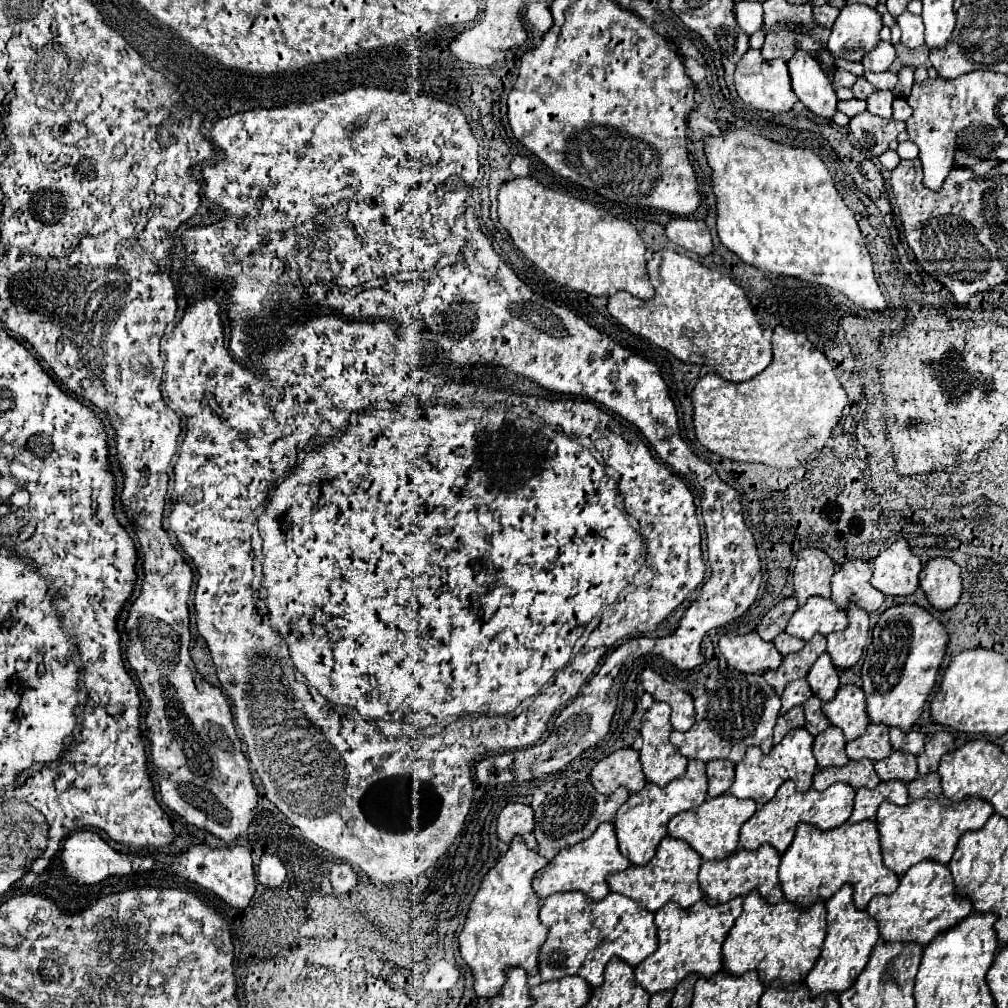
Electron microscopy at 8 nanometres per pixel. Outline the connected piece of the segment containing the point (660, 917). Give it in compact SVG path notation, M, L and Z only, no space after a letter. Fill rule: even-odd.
M736 897L724 905L708 905L706 901L698 901L692 909L682 909L676 903L664 905L656 913L658 949L634 969L638 985L654 995L674 989L688 973L696 973L700 977L712 977L718 973L722 969L722 943L742 913L742 901L742 897Z

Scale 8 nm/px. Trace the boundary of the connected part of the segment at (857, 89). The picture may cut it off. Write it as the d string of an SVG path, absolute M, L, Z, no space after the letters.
M858 77L856 83L852 85L852 91L854 91L854 97L856 97L856 99L866 99L870 93L876 91L876 87L870 85L864 77Z

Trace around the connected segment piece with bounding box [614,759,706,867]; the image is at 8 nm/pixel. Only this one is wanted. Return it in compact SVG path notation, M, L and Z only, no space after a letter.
M692 759L686 767L686 773L666 787L658 787L654 783L648 783L642 791L632 793L628 801L618 809L614 827L618 835L620 853L630 859L632 865L648 865L650 859L656 853L658 843L666 837L666 825L668 821L684 811L692 811L700 807L706 801L706 765L702 761Z

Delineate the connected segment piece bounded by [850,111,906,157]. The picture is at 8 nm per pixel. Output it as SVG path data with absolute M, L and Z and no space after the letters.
M868 111L852 117L850 121L850 131L854 139L866 149L870 155L878 157L888 150L888 143L898 137L906 129L904 121L894 121L894 119L880 119Z

